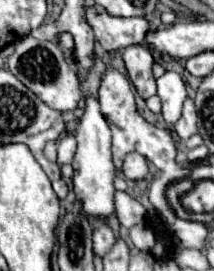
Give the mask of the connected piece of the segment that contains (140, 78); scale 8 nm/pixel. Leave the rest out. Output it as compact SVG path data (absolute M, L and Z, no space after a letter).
M140 45L140 49L124 49L124 63L128 69L128 75L142 99L148 99L156 93L156 81L152 77L152 65L154 59L146 47Z

